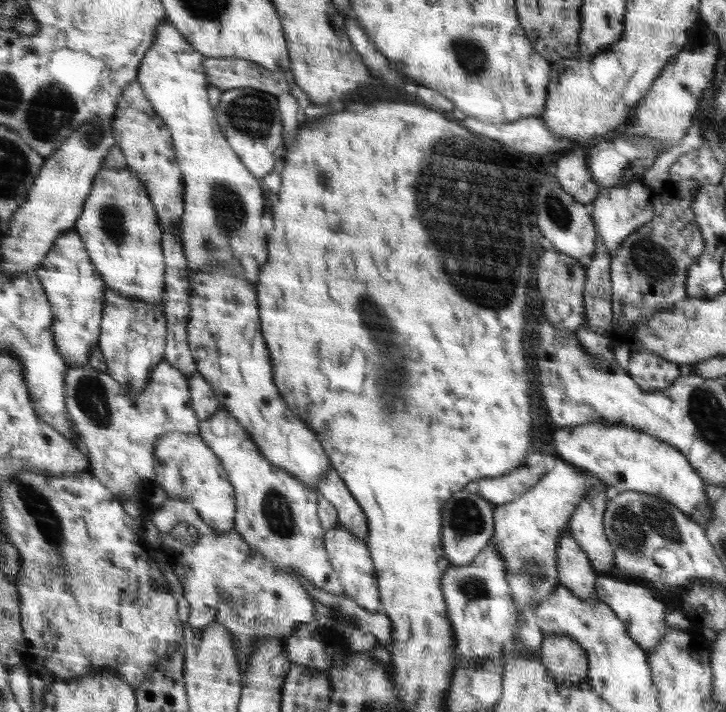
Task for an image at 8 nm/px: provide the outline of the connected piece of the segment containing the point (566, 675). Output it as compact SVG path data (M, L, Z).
M546 635L541 644L541 663L558 685L576 685L588 678L589 657L582 645L566 636Z

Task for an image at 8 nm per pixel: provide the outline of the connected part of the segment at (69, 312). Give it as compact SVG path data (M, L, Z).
M66 230L65 234L58 237L54 248L46 256L46 260L38 276L47 288L55 316L54 330L61 353L66 357L66 363L86 365L94 354L94 347L101 343L103 320L106 306L105 277L94 263L86 241L81 232Z

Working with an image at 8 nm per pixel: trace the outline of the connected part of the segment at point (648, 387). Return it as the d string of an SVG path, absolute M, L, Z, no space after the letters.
M648 350L630 352L628 373L646 391L661 391L680 378L678 364Z

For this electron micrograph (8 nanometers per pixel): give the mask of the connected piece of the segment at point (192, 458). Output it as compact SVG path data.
M178 431L162 436L160 440L157 440L154 458L157 486L161 487L170 499L176 497L177 500L193 505L197 509L198 516L201 516L206 524L213 526L218 531L228 532L236 527L236 490L233 489L229 474L223 468L218 456L202 441L199 435Z

